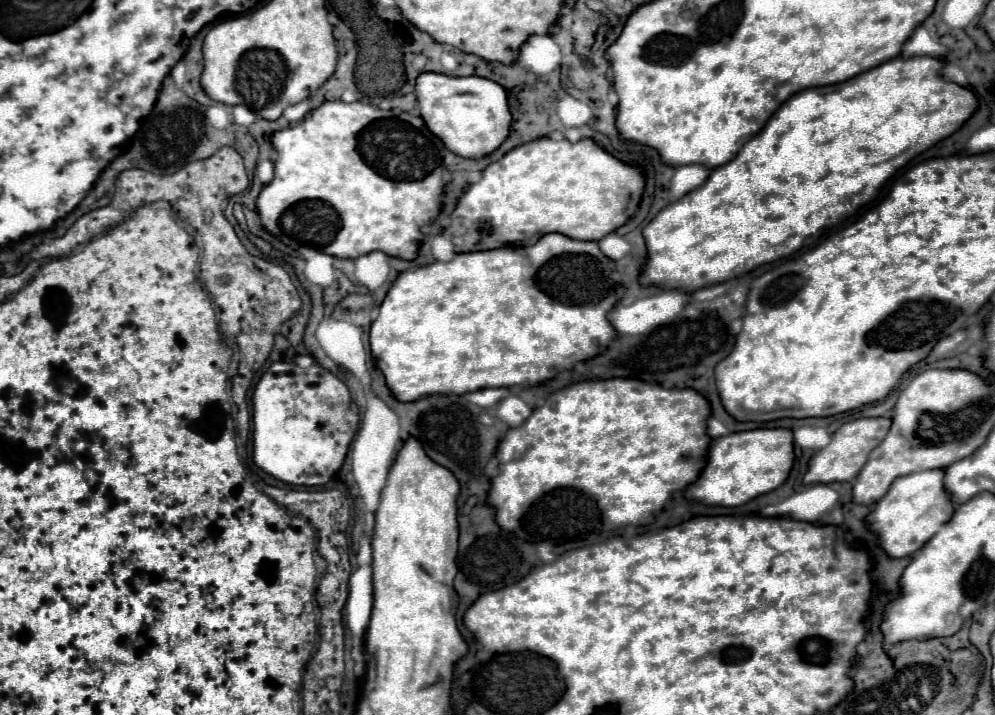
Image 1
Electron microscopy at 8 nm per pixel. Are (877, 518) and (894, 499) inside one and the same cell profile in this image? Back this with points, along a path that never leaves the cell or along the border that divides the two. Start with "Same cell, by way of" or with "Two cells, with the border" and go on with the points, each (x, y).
Same cell, by way of (884, 506)

